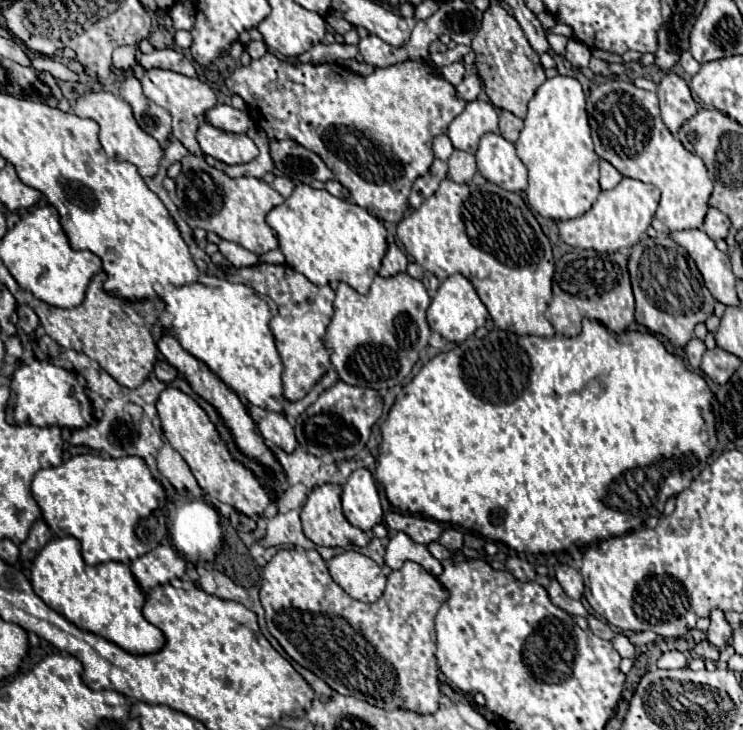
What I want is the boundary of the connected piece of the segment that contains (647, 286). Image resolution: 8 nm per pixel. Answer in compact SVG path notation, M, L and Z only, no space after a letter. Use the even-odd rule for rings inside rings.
M657 233L655 239L643 237L633 245L627 269L635 295L635 319L649 331L667 337L671 345L685 347L693 335L693 327L713 315L715 299L705 287L701 273L689 253L669 235Z

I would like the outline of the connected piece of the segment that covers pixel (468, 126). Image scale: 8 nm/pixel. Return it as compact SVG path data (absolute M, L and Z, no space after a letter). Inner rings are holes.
M475 99L475 101L469 101L463 113L451 121L447 135L455 149L475 153L481 135L489 131L497 133L499 129L497 123L499 123L499 117L497 117L495 107L487 101Z

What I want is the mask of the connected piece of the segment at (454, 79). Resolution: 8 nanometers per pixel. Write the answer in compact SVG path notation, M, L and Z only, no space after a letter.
M451 63L451 65L439 69L439 77L447 79L451 85L459 85L463 79L463 73L465 73L465 67L461 63Z

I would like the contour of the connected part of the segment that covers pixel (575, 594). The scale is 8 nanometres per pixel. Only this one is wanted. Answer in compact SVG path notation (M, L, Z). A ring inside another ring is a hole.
M561 565L557 569L555 577L571 599L581 599L581 595L583 595L583 577L577 569L573 569L571 565Z

